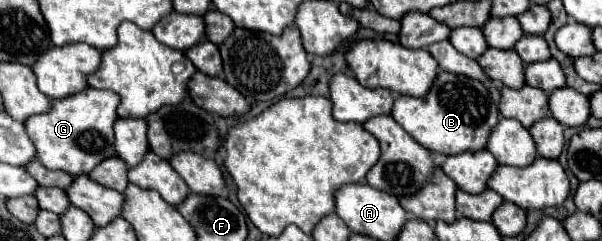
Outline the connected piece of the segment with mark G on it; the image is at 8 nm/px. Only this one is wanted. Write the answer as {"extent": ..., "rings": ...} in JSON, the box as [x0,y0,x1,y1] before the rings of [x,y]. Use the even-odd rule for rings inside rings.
{"extent":[25,88,119,176],"rings":[[[87,88],[75,96],[53,100],[53,108],[47,114],[31,116],[25,122],[27,134],[37,148],[37,158],[49,170],[63,170],[71,176],[89,174],[95,164],[107,160],[107,156],[117,156],[115,152],[115,118],[119,106],[119,94],[111,90]]]}

